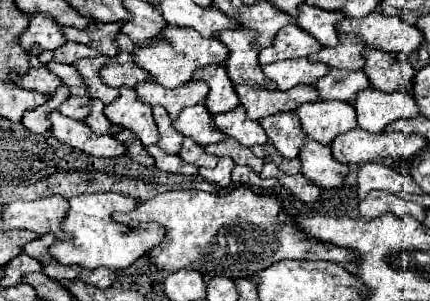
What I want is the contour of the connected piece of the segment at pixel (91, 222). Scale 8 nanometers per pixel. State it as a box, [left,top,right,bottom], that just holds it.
[49,193,165,269]

